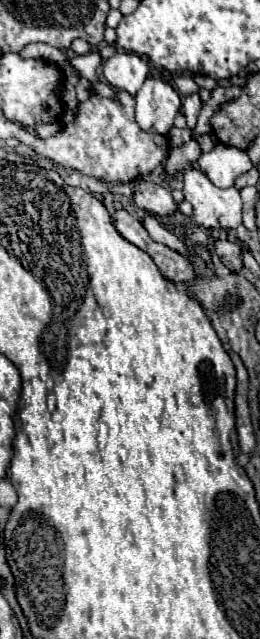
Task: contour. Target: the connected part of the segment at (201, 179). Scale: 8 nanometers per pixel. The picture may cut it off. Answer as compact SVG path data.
M188 170L184 172L184 198L194 206L194 220L204 228L232 228L236 230L242 224L242 200L240 192L232 188L214 186L204 172Z

